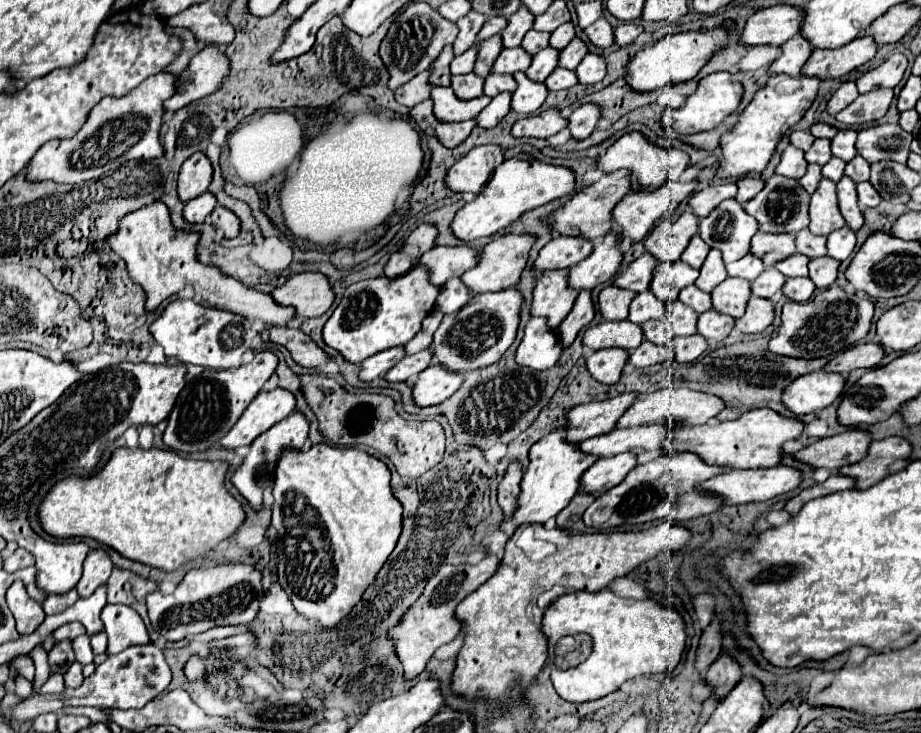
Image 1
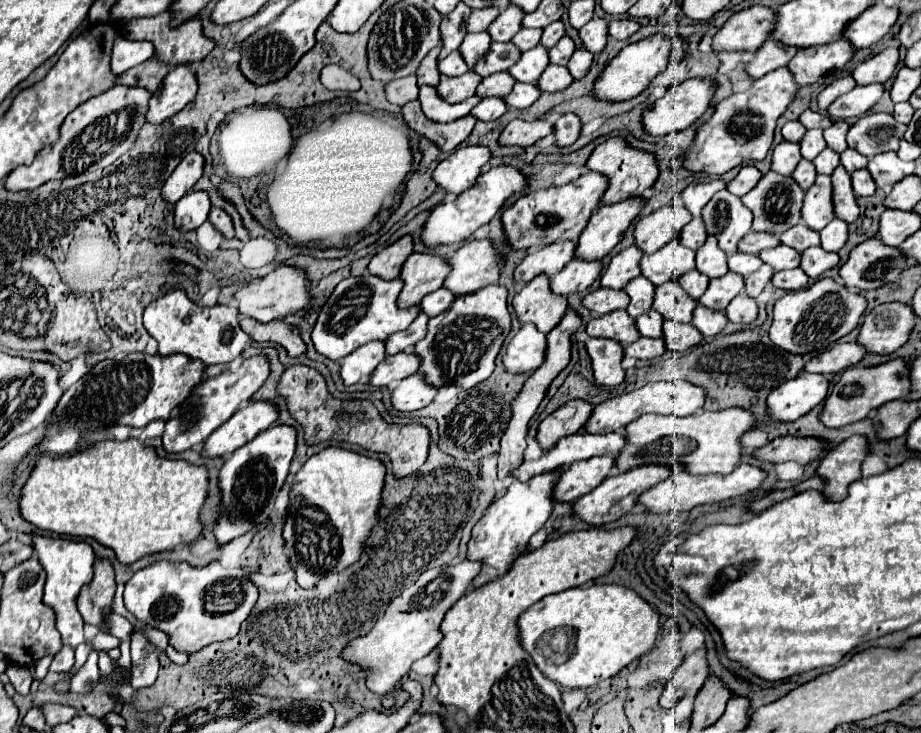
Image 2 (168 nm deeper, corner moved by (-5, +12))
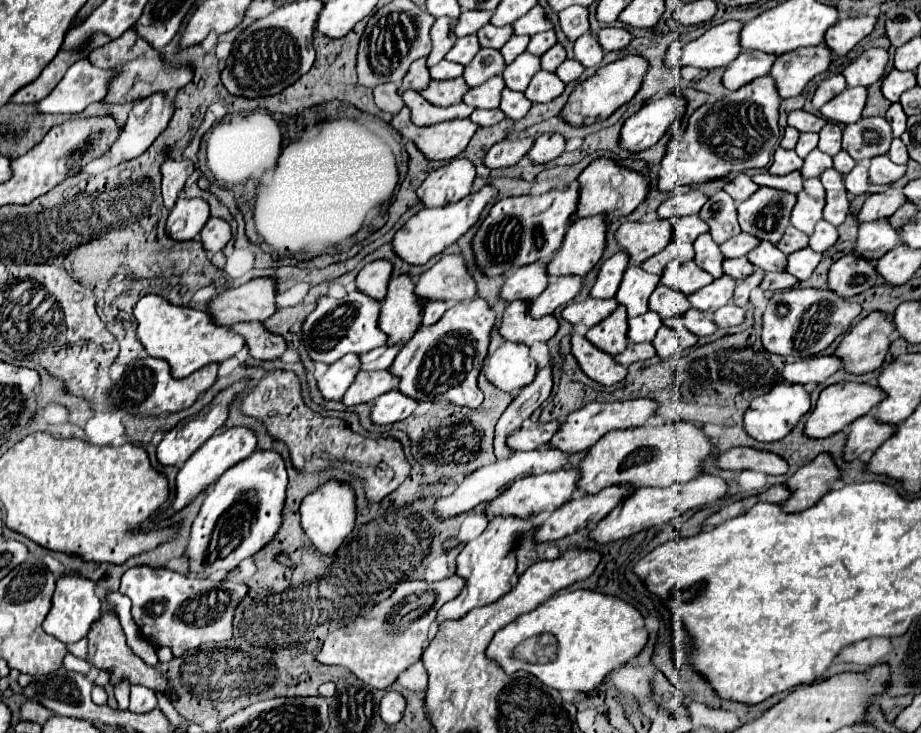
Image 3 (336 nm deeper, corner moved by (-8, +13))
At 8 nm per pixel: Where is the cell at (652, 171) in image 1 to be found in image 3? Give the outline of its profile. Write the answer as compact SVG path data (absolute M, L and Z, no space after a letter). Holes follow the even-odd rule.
M599 158L595 162L591 162L577 178L579 182L579 202L577 202L577 210L571 216L571 222L577 218L587 218L587 216L597 216L603 214L605 222L615 220L617 216L625 218L629 216L647 196L647 184L645 178L633 170L627 168L619 168L615 162L607 160L607 158Z

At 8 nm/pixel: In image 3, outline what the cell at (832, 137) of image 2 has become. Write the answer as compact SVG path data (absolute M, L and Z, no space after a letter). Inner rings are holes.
M827 122L827 126L819 132L817 148L829 156L835 156L841 150L841 128L837 124Z

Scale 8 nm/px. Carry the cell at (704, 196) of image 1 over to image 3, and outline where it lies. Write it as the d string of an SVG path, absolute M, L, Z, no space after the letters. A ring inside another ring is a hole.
M691 190L691 192L685 192L685 194L673 194L669 200L665 200L657 208L657 216L673 220L673 218L697 214L705 202L707 202L707 196L699 190Z

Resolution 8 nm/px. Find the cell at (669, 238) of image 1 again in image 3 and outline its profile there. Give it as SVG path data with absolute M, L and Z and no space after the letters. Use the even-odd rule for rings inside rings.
M653 220L649 224L623 222L615 232L615 240L633 264L641 264L673 240L671 220Z

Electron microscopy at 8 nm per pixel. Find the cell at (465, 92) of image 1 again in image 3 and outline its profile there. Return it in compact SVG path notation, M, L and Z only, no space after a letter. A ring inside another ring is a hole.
M453 78L453 80L431 80L429 86L425 90L421 90L419 94L435 104L435 106L453 106L453 104L459 104L463 94L467 92L467 84L463 84L463 78Z

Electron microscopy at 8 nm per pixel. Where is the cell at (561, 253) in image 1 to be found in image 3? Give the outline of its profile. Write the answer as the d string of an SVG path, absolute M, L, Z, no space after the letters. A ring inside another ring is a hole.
M529 264L523 268L513 270L503 288L501 288L501 300L503 302L513 302L513 300L525 300L531 302L533 298L537 298L545 288L547 288L549 280L547 276L543 276L543 264Z

